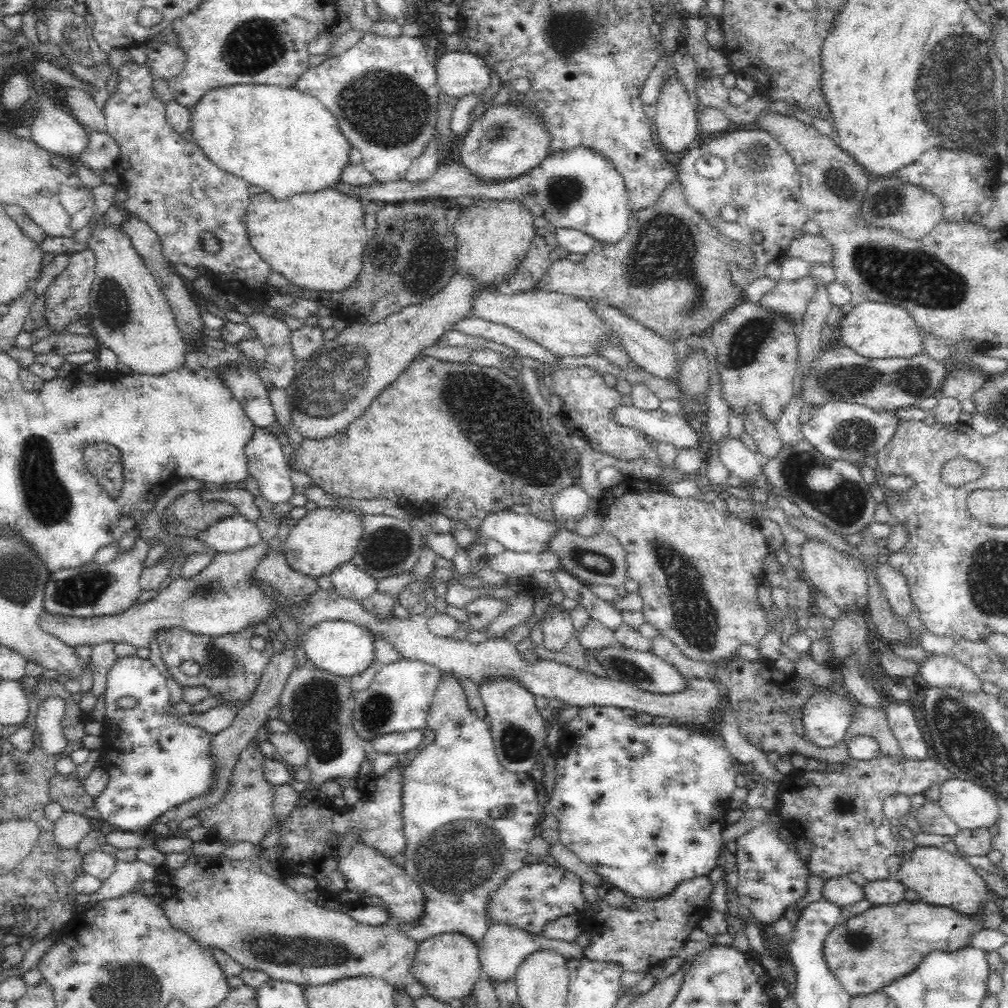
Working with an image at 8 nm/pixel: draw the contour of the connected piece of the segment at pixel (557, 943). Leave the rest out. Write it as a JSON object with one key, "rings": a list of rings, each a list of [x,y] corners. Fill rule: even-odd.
{"rings":[[[496,920],[496,922],[488,924],[486,934],[482,938],[482,944],[479,945],[479,959],[482,963],[483,973],[489,976],[491,982],[512,980],[514,972],[516,972],[518,965],[522,964],[522,960],[526,960],[526,956],[530,956],[538,948],[551,948],[558,954],[565,956],[566,960],[576,959],[581,955],[581,947],[576,941],[549,939],[533,932],[526,932],[519,926]]]}

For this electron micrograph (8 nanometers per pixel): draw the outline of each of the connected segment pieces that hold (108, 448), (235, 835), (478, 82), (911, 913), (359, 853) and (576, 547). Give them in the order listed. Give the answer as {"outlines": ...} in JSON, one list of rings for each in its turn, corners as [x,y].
{"outlines":[[[[92,443],[83,450],[84,466],[90,469],[92,475],[102,484],[103,490],[112,498],[118,498],[123,488],[125,478],[123,475],[122,456],[118,447],[108,443]]],[[[252,745],[239,754],[224,798],[212,808],[200,811],[201,826],[208,829],[209,841],[224,841],[228,845],[250,842],[258,845],[274,826],[274,785],[270,784],[262,772],[264,755]]],[[[466,51],[437,53],[434,70],[441,93],[457,100],[464,95],[482,95],[490,85],[490,68],[478,55]]],[[[923,899],[872,905],[859,915],[842,919],[828,933],[823,946],[825,961],[850,996],[866,996],[880,991],[880,988],[890,984],[892,980],[912,972],[929,952],[952,952],[968,946],[971,936],[981,929],[984,915],[983,912],[978,912],[976,916],[968,916],[949,906],[930,904]]],[[[354,843],[350,852],[337,862],[337,870],[344,876],[346,890],[356,892],[359,896],[377,896],[384,900],[389,914],[397,922],[414,922],[422,918],[424,893],[419,884],[405,871],[395,864],[392,858],[383,855],[377,848],[362,843]]],[[[561,528],[554,536],[546,540],[544,552],[556,554],[559,557],[559,566],[556,570],[568,572],[577,577],[578,581],[585,584],[606,585],[614,589],[624,590],[625,588],[627,582],[626,552],[623,552],[618,539],[608,533],[600,532],[592,537],[583,537],[576,532]]]]}

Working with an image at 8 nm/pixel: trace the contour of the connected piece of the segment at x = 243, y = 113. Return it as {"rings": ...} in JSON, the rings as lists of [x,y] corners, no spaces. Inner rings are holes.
{"rings":[[[232,84],[214,88],[191,108],[189,133],[205,156],[222,170],[264,188],[276,200],[302,192],[318,192],[340,178],[348,164],[351,145],[336,118],[315,98],[294,87]]]}

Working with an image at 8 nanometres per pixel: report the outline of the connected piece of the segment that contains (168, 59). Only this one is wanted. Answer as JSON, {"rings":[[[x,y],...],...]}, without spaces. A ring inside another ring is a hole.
{"rings":[[[148,40],[144,45],[148,55],[146,65],[153,78],[160,78],[169,82],[174,76],[182,72],[186,55],[178,46],[169,46],[166,43],[152,40]]]}

